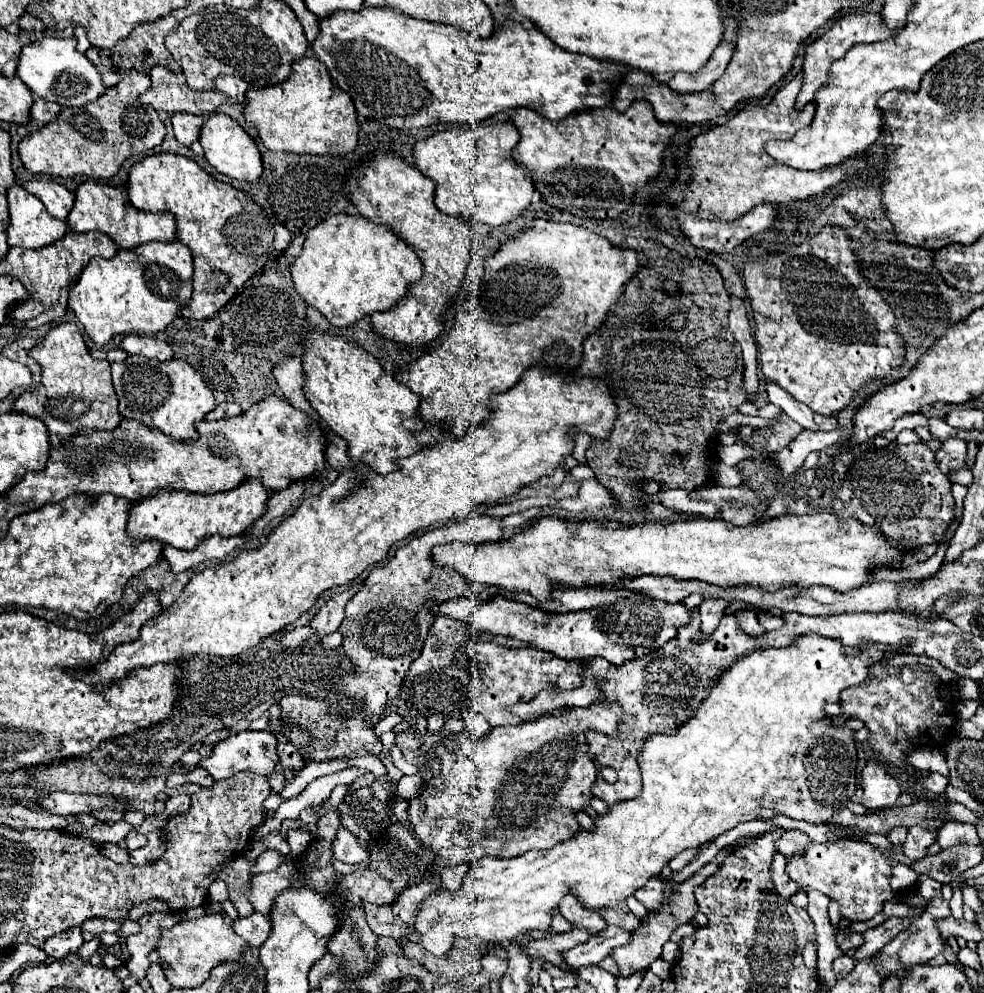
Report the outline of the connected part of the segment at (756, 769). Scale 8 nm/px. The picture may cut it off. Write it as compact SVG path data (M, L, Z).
M805 634L805 636L801 636L801 640L797 640L797 644L791 644L789 648L767 648L767 650L759 650L759 652L753 652L753 654L745 656L741 662L737 662L733 668L729 668L723 674L723 678L711 690L709 698L705 698L701 702L701 706L697 708L693 718L689 718L685 724L681 724L675 732L655 734L653 738L649 738L645 742L645 746L639 754L639 768L641 768L641 774L643 774L643 792L637 798L611 806L605 816L599 816L595 820L595 830L591 830L591 832L579 830L573 838L557 844L551 850L545 850L545 852L533 852L531 850L531 852L525 852L523 856L507 858L507 860L485 856L485 858L473 862L457 892L437 892L437 894L425 898L423 908L419 910L419 916L417 916L415 924L411 924L421 934L419 936L421 944L437 956L447 956L447 952L453 946L453 936L461 936L461 938L477 936L477 938L493 940L493 942L509 942L511 938L515 938L517 934L527 932L527 930L549 930L551 928L551 912L557 908L557 904L561 902L561 896L565 896L567 892L573 892L581 900L581 904L585 904L585 908L599 910L603 906L617 906L627 896L631 896L637 888L641 888L649 878L659 876L661 870L669 864L671 858L675 858L677 854L681 854L687 848L701 846L701 844L717 838L719 834L735 828L741 822L755 820L759 808L773 808L777 814L785 814L789 818L801 818L801 820L805 820L809 824L815 824L815 826L829 822L841 810L841 806L847 806L849 796L855 792L857 748L855 748L855 740L853 740L853 730L833 726L829 716L823 710L825 708L823 702L839 702L839 694L841 694L843 688L861 684L867 678L867 666L879 662L883 658L883 652L885 652L885 648L877 646L877 644L869 644L869 646L861 646L861 648L845 648L839 640L829 640L829 638L823 638L823 636L817 636L817 634Z

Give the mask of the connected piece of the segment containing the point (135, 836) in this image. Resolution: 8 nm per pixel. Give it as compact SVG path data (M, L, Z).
M129 832L127 838L125 838L125 842L127 842L129 850L137 850L137 848L146 845L147 838L145 835L139 834L139 832Z

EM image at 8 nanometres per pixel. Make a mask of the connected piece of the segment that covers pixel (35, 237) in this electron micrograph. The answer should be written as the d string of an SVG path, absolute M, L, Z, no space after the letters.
M13 184L7 190L7 200L9 200L9 214L11 214L11 224L7 228L7 240L11 246L21 246L21 248L43 248L49 244L55 244L61 236L67 234L67 224L53 218L47 210L45 204L31 192L27 192L21 184Z

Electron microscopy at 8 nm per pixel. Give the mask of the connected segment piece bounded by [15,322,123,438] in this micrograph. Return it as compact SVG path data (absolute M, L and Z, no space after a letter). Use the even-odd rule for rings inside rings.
M65 322L51 328L43 342L31 348L29 356L41 364L43 382L41 388L21 394L15 400L15 410L41 418L47 424L49 434L57 434L61 438L67 438L81 428L113 430L119 426L123 418L117 410L119 400L113 390L109 362L95 360L89 354L85 340L75 324Z

